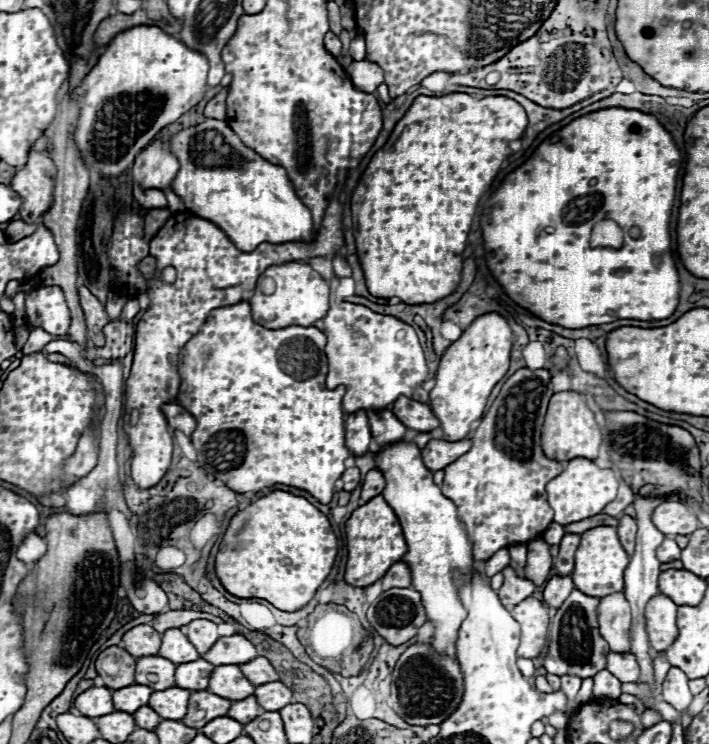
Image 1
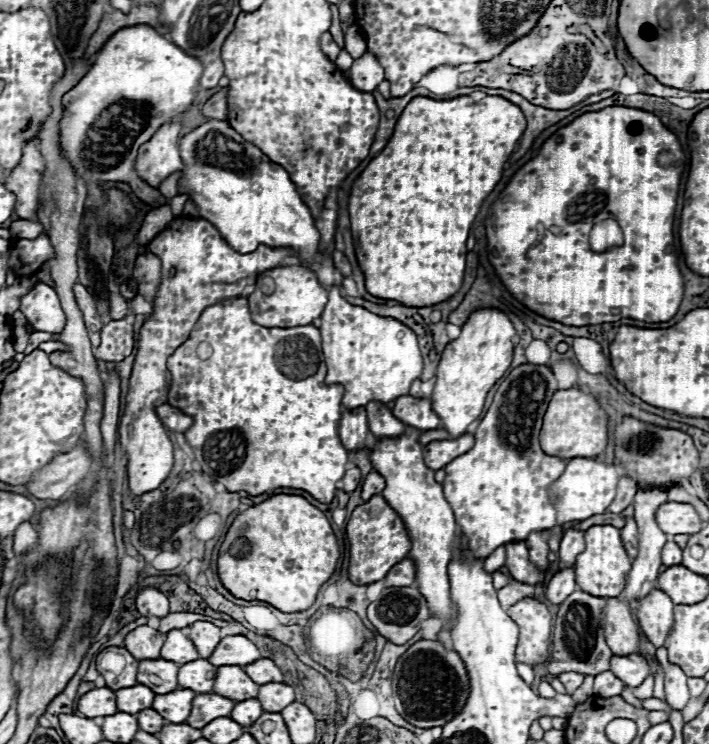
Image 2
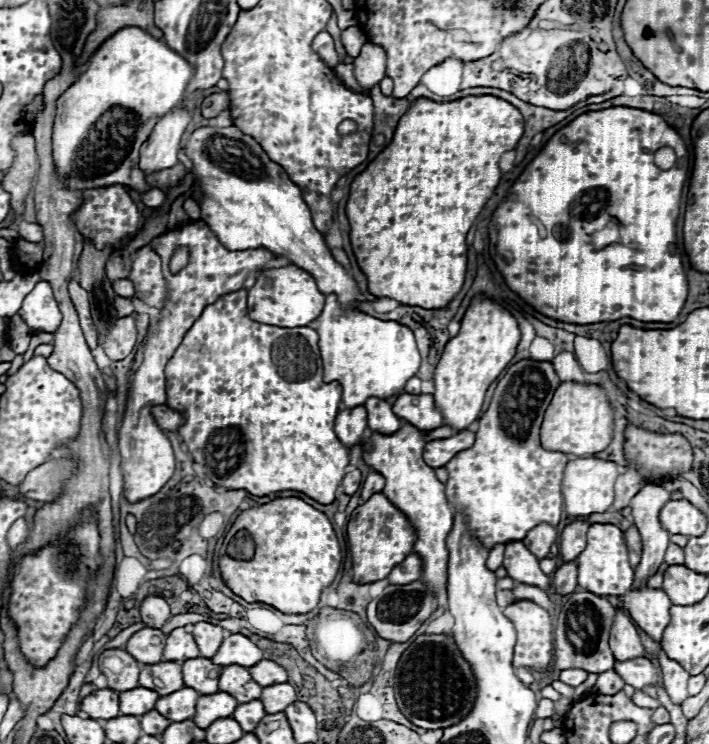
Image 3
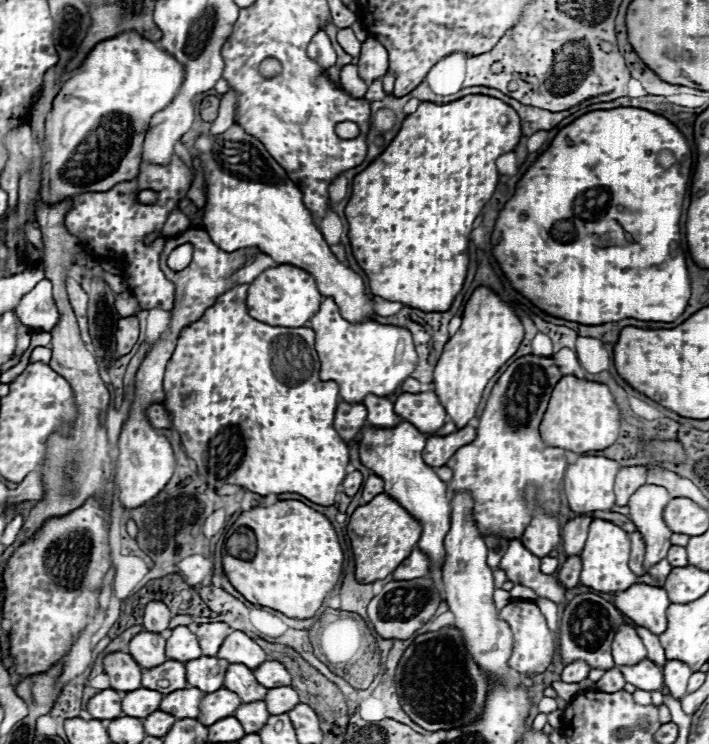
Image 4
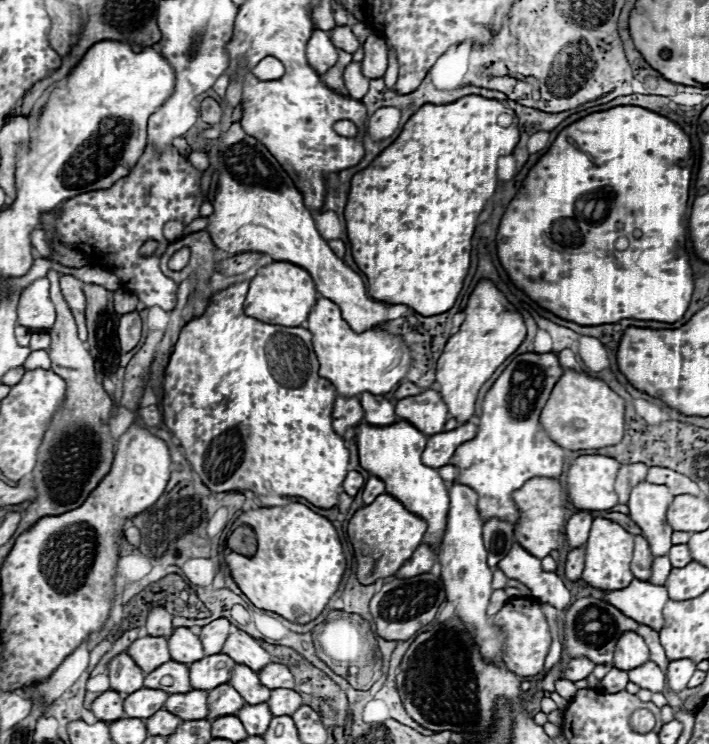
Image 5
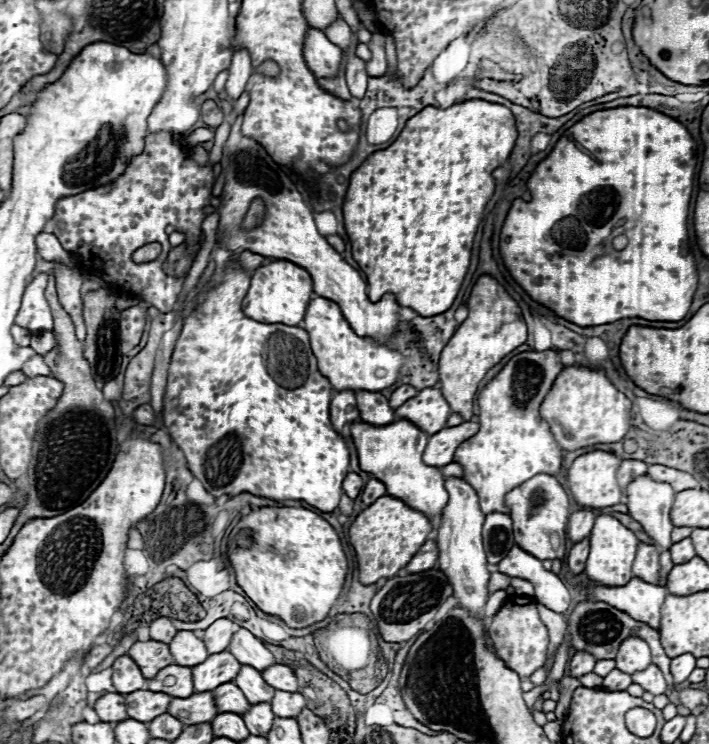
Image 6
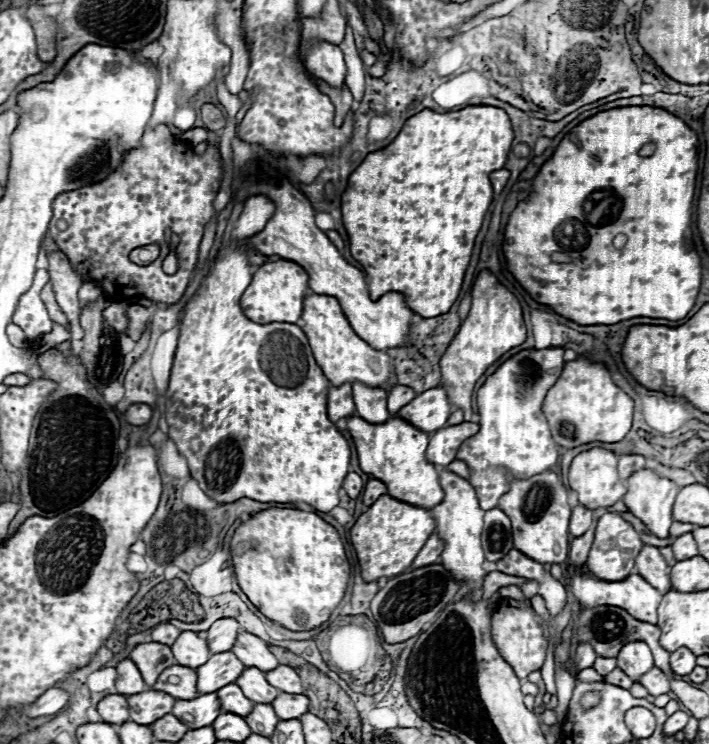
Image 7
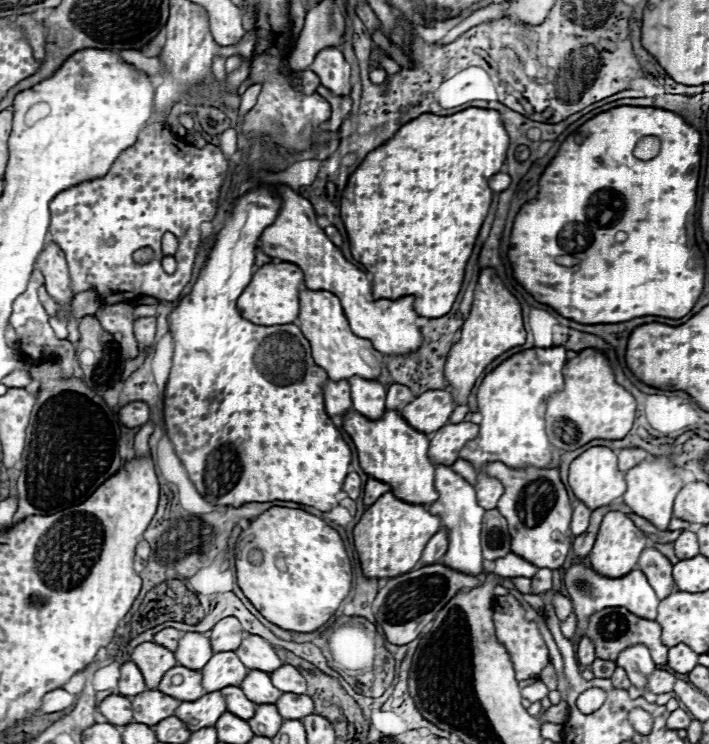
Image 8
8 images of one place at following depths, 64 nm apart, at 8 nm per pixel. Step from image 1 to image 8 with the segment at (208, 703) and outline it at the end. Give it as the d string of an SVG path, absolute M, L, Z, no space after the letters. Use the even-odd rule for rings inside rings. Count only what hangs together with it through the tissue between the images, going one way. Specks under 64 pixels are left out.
M222 688L220 692L222 692L222 696L226 698L228 712L240 716L242 720L248 720L248 718L254 716L258 704L254 704L252 700L248 700L240 688Z

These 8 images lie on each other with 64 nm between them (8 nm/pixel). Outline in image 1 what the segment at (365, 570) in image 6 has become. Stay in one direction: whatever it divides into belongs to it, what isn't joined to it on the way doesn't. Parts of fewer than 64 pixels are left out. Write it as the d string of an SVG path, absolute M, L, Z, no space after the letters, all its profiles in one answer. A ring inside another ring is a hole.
M382 496L372 498L368 504L356 508L346 522L346 540L348 540L348 564L346 564L346 582L352 586L370 586L380 580L388 568L402 560L408 552L402 526L394 510L386 504Z

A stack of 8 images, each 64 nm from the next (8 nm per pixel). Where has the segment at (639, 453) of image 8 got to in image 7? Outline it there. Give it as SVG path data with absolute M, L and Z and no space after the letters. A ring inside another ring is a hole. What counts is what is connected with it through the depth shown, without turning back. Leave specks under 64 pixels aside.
M622 454L618 460L618 474L622 476L622 480L626 480L632 472L640 470L646 466L646 458L640 454Z

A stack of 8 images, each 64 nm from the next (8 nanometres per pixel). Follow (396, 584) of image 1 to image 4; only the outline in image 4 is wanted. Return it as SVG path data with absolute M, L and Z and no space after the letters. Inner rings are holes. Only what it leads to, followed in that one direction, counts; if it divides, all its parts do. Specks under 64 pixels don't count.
M414 550L408 560L404 560L404 564L400 564L400 568L396 568L396 572L392 574L394 580L414 580L420 576L426 576L430 572L430 558L422 552L422 550Z

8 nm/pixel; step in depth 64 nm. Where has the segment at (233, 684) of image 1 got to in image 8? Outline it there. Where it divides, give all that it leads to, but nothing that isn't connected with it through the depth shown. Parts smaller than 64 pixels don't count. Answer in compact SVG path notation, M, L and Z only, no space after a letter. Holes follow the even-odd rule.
M250 670L240 688L250 700L256 700L256 704L276 704L276 700L284 694L272 684L270 674L262 670Z

